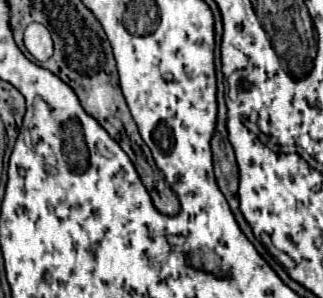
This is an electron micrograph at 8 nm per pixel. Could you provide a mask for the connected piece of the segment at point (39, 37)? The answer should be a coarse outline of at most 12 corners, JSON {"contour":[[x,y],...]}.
{"contour":[[30,23],[24,45],[32,57],[46,61],[52,55],[52,39],[44,25]]}

